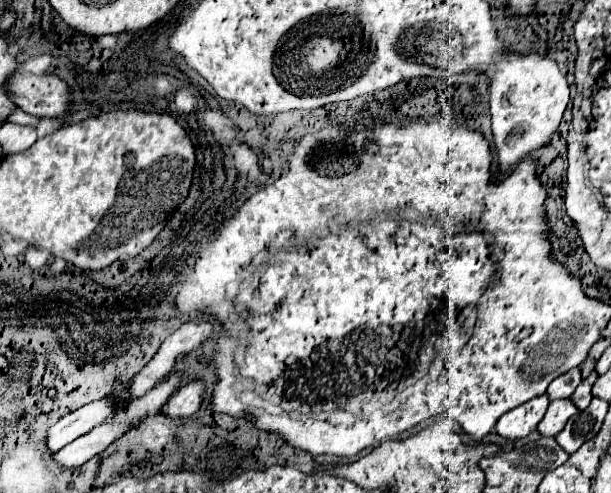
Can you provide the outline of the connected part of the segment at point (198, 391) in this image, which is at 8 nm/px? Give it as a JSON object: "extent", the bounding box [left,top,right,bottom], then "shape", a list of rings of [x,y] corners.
{"extent":[167,379,205,417],"shape":[[[201,379],[191,381],[185,387],[181,387],[175,393],[175,397],[171,397],[171,401],[167,403],[167,413],[171,417],[189,417],[201,407],[203,395],[205,395],[203,381]]]}

